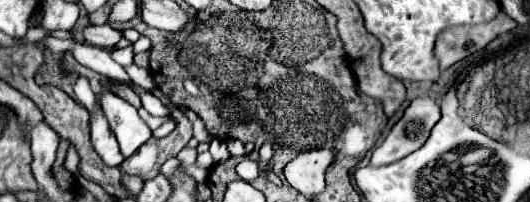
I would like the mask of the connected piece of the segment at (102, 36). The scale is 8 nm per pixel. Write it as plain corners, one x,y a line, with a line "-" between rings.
87,25
85,29
83,29
83,39
85,39
85,43
89,43
89,45
97,45
97,47
103,47
103,49
113,49
119,41
121,41
121,37
123,37
123,33
121,31
117,31
117,29
113,29
113,27
109,27
109,25

